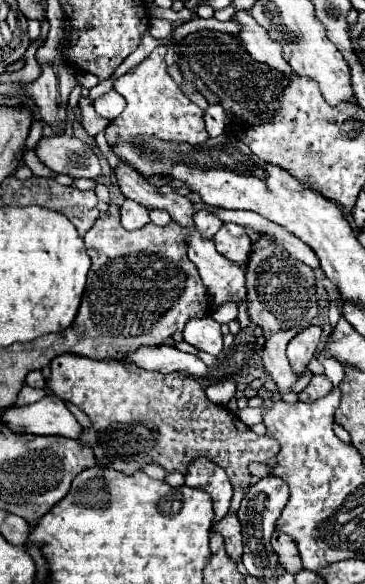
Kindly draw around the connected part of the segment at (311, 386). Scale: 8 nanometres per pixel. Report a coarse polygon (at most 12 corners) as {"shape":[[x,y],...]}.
{"shape":[[314,375],[298,395],[300,401],[312,401],[328,395],[332,383],[326,375]]}

